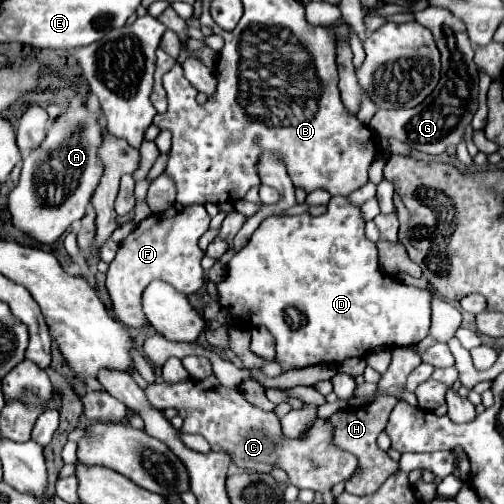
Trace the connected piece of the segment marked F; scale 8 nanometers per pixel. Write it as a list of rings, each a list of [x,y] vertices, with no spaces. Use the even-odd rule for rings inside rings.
[[[175,203],[165,213],[143,219],[135,231],[121,241],[117,257],[109,265],[105,281],[115,319],[135,329],[149,325],[141,309],[141,293],[153,279],[167,281],[177,291],[185,291],[187,295],[199,293],[205,287],[205,275],[201,269],[203,251],[199,249],[197,241],[209,229],[209,221],[211,217],[203,205]]]

